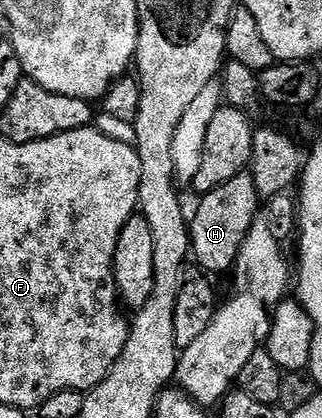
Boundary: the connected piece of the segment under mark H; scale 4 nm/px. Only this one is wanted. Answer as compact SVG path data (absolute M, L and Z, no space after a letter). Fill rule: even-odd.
M250 171L237 174L217 190L202 193L199 209L190 217L191 256L194 263L212 277L230 273L241 254L241 246L253 226L261 207L261 197Z

